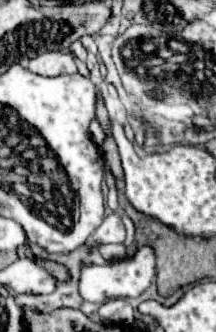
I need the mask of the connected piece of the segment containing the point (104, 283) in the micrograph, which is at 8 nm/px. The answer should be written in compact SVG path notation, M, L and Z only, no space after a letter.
M141 246L133 256L111 260L105 264L81 264L79 294L87 302L105 302L111 298L137 298L157 278L155 252L151 246Z

